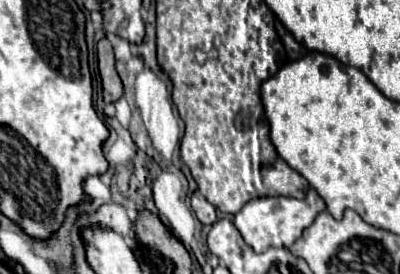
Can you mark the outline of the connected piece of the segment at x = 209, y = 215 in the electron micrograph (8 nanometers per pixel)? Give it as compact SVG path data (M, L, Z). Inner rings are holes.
M195 192L191 196L191 206L193 206L193 210L195 210L195 214L197 214L197 218L199 218L201 224L213 224L213 222L217 222L217 210L215 210L215 206L211 202L207 202L199 192Z

